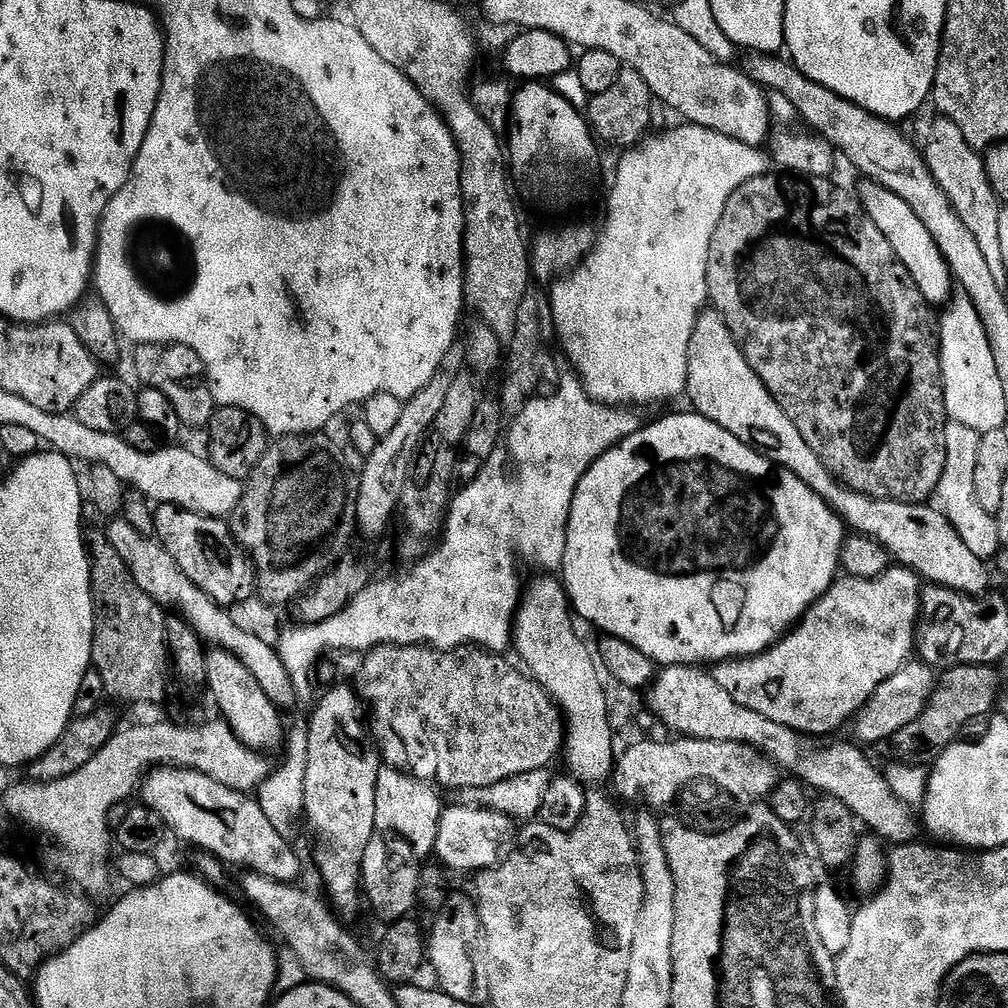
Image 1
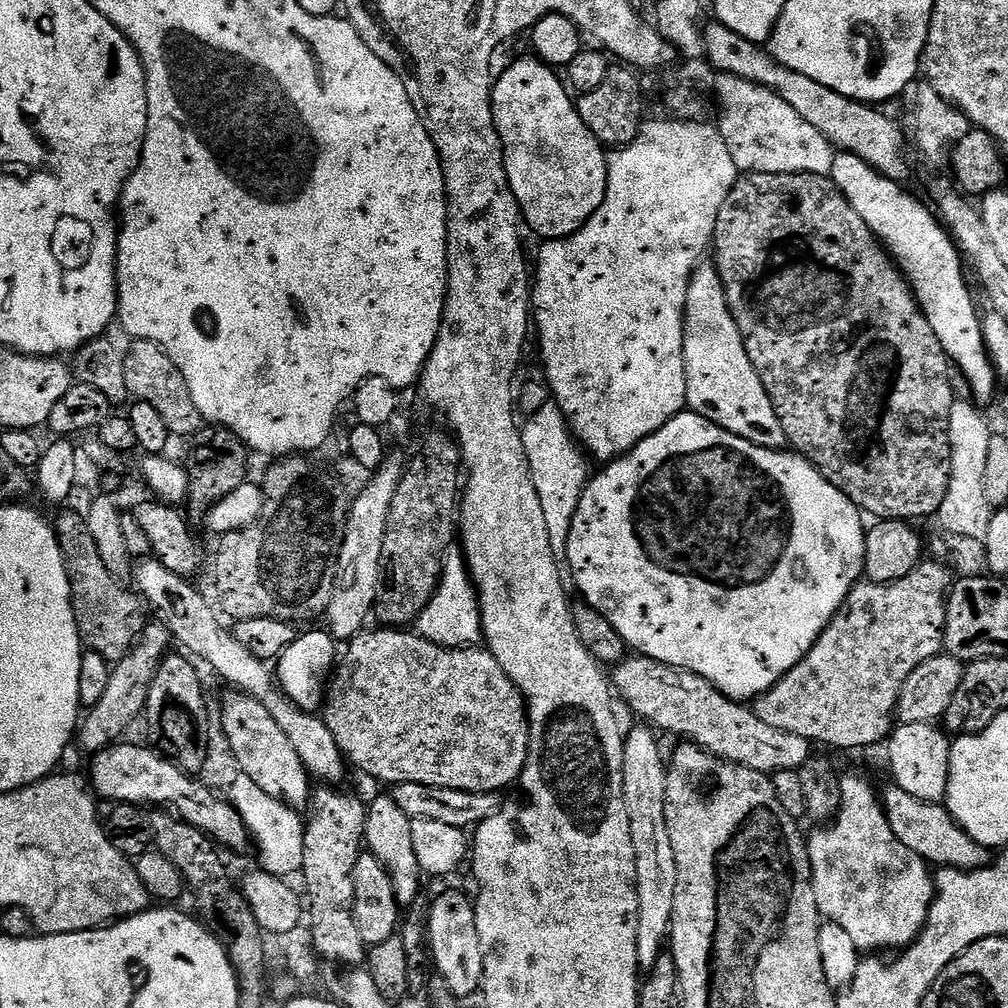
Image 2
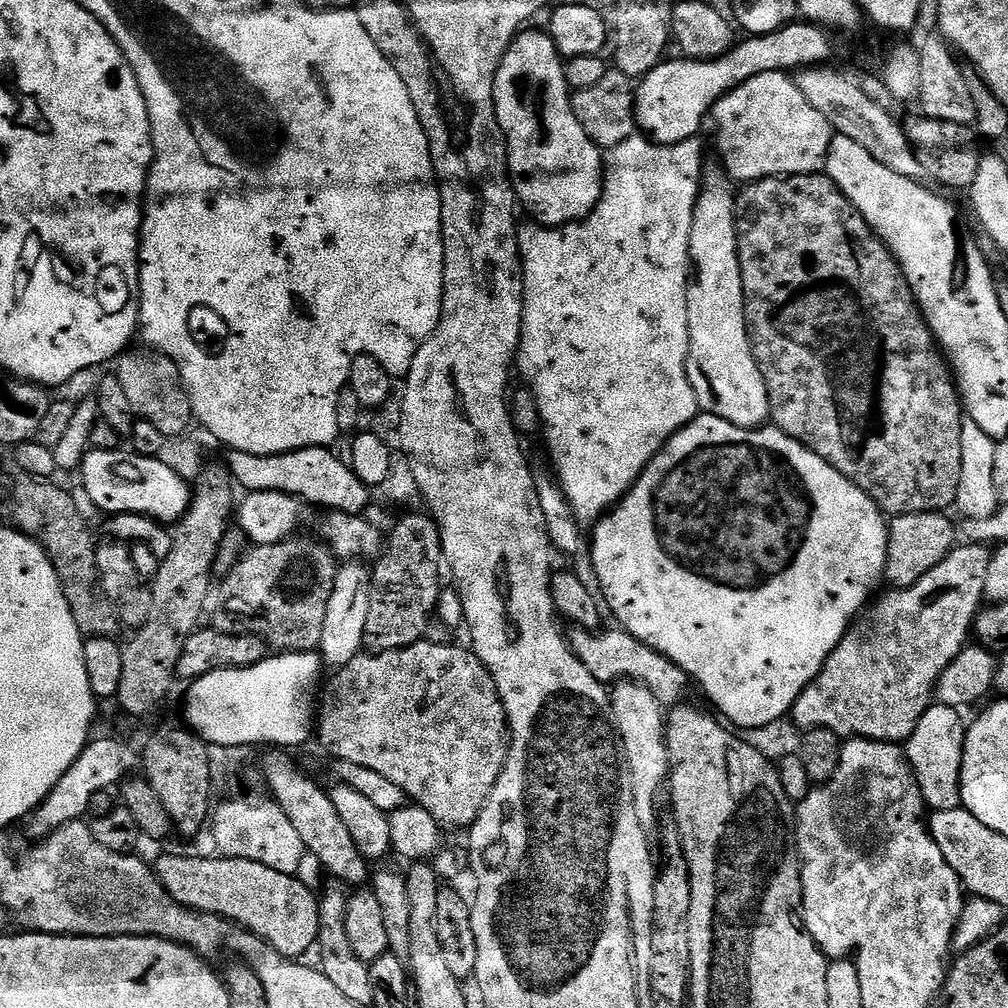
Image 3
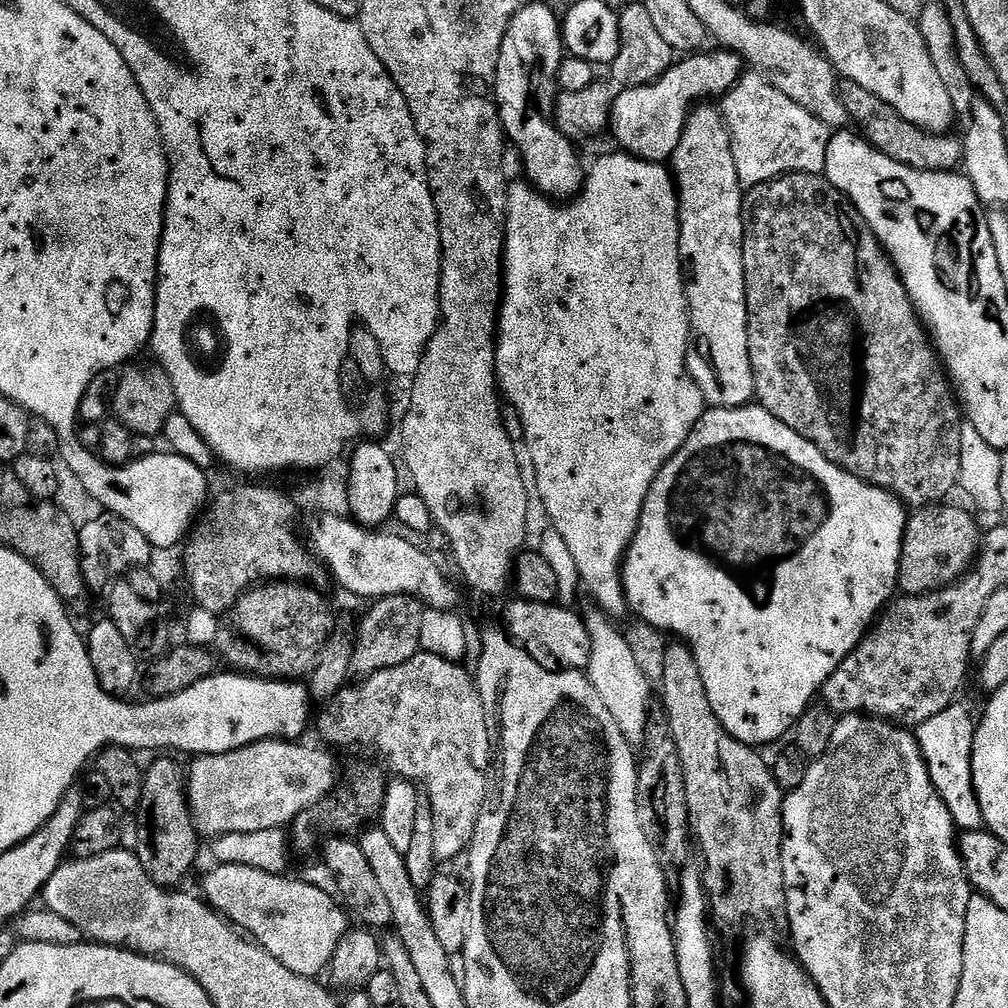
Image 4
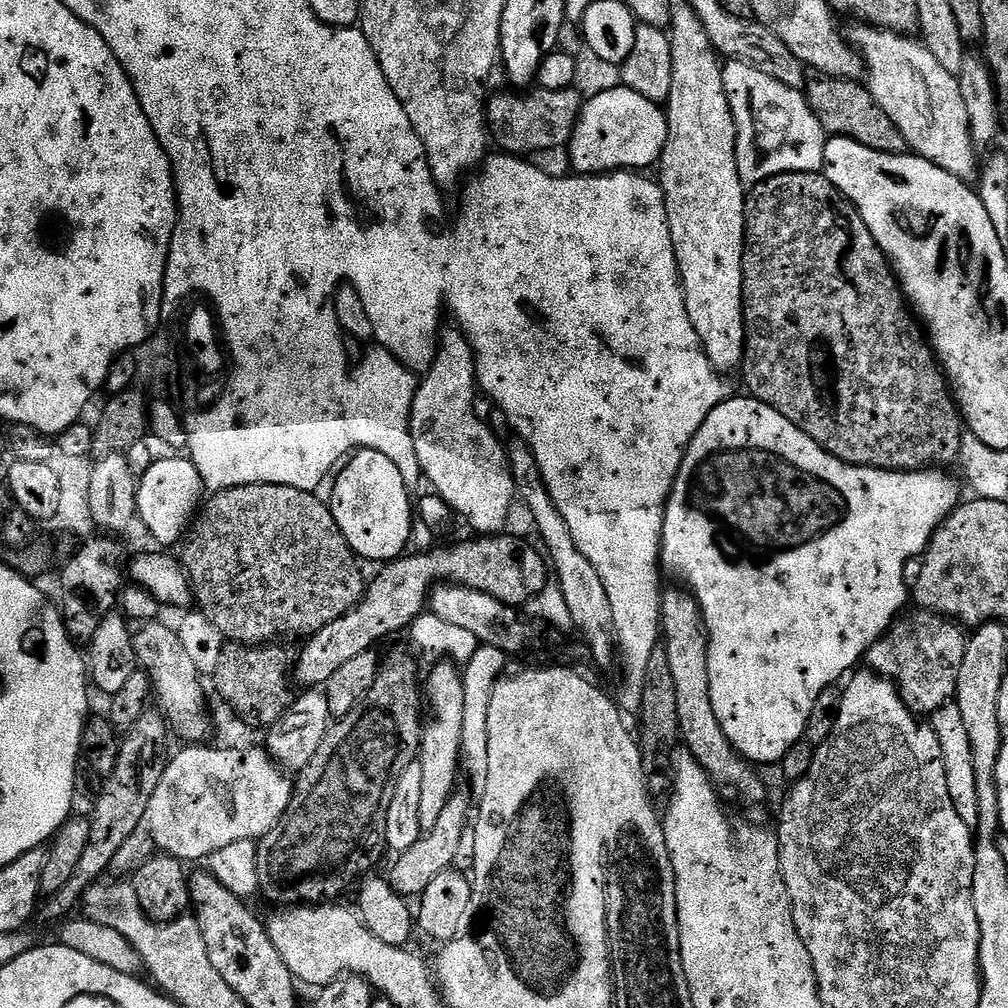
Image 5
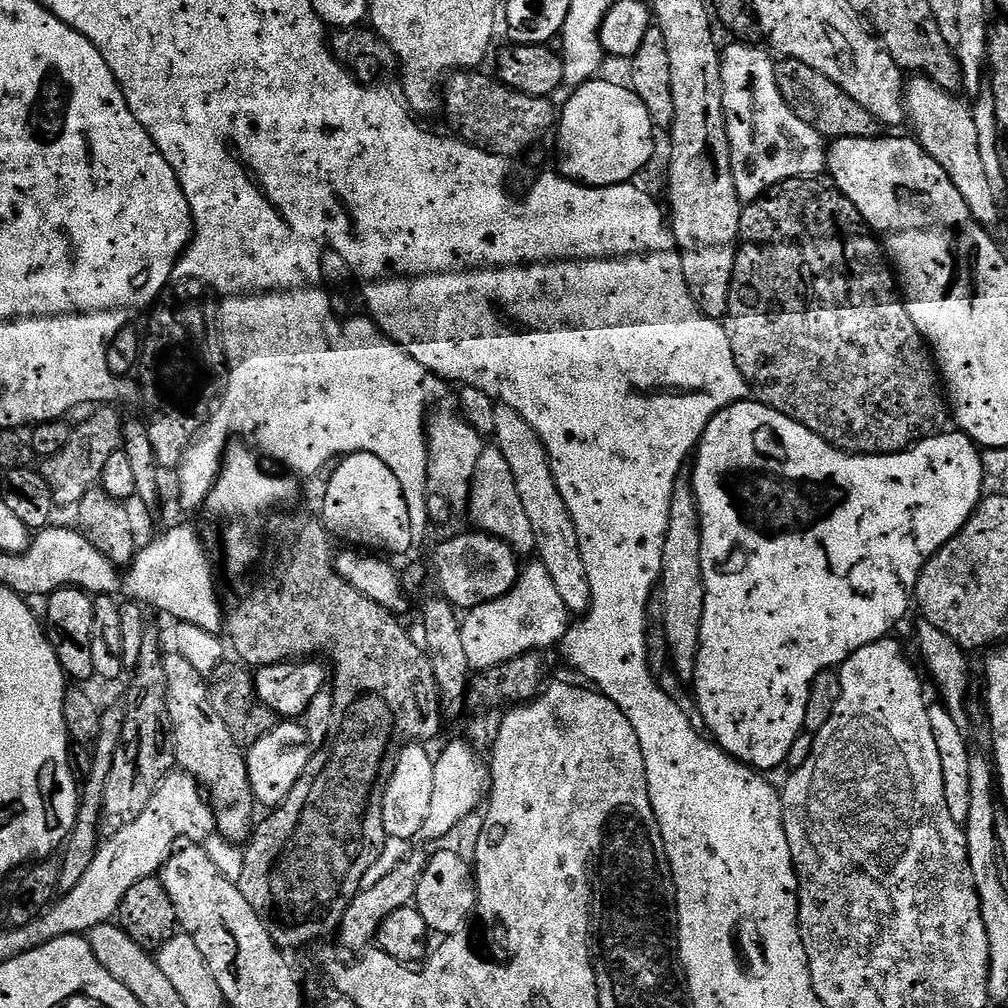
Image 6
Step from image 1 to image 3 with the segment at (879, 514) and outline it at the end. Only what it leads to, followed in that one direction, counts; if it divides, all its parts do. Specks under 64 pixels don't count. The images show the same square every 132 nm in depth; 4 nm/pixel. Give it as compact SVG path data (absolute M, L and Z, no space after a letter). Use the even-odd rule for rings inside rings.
M705 175L700 195L696 197L694 222L690 230L691 276L688 282L688 377L700 403L700 412L717 416L739 428L758 428L770 420L766 382L752 353L744 313L744 283L740 273L740 243L736 237L736 196L733 185L723 175Z

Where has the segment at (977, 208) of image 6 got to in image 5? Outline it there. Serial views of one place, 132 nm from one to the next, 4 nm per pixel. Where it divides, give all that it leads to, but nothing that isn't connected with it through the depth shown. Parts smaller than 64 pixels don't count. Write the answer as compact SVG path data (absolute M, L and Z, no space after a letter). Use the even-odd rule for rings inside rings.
M863 22L853 25L852 29L847 29L846 39L863 59L868 93L874 98L874 102L878 102L878 106L882 106L882 110L886 110L890 122L898 126L898 131L902 138L906 138L909 149L915 155L934 162L934 166L946 170L946 174L954 174L954 178L965 182L975 181L978 176L978 148L971 140L969 117L965 103L962 102L957 76L947 72L919 39L887 32L884 28L873 28Z

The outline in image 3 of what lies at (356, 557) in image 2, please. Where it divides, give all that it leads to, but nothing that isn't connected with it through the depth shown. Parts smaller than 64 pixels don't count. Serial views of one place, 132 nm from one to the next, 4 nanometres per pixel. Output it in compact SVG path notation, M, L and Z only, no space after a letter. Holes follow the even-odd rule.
M344 562L339 565L334 578L334 590L326 606L326 623L322 626L322 642L319 646L320 659L332 670L339 670L361 655L364 648L366 614L370 614L370 590L372 574L364 562Z

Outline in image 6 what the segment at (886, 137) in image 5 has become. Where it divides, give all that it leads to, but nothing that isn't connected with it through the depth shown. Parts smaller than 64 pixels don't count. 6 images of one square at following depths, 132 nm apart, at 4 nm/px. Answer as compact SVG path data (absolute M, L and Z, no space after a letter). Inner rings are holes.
M777 59L776 81L778 90L782 90L782 98L786 98L786 106L790 106L790 110L794 110L794 114L798 114L798 118L802 118L806 126L810 126L818 135L829 141L846 138L871 140L881 135L882 125L879 120L873 118L870 110L858 106L858 102L854 102L850 94L830 82L826 74L818 74L814 66L806 66L806 62L801 60Z

